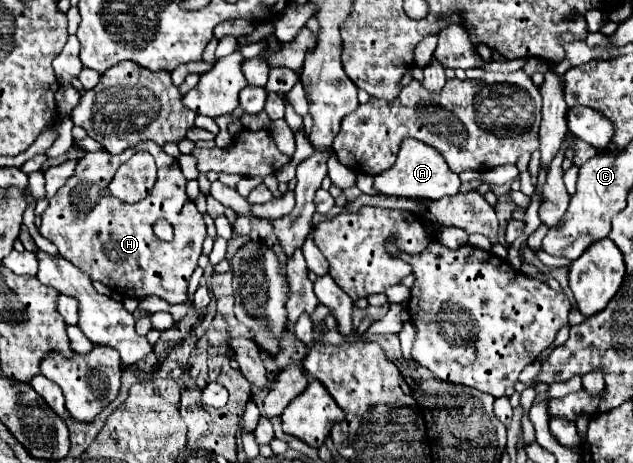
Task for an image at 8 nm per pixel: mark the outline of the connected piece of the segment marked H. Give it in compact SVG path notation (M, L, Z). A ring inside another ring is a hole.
M146 141L120 155L108 155L108 151L86 153L78 161L74 175L50 199L48 209L42 213L40 233L58 247L64 259L88 273L92 281L100 281L124 297L140 299L156 295L174 305L186 301L188 279L198 265L206 239L206 223L186 195L186 177L178 161L166 155L156 143ZM138 151L148 151L154 157L158 183L146 199L134 205L120 203L120 199L110 195L108 183L120 163L126 163ZM158 219L166 219L174 227L174 239L170 243L154 235L152 227Z

